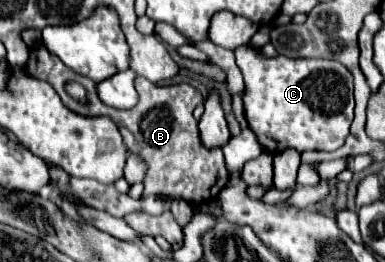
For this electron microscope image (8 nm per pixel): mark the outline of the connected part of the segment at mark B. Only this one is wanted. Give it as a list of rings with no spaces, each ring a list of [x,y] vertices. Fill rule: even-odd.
[[[37,46],[31,50],[31,76],[49,82],[57,94],[61,96],[63,104],[73,112],[83,116],[109,116],[125,124],[133,136],[137,138],[137,152],[147,160],[149,170],[145,174],[145,192],[143,196],[161,194],[161,196],[181,196],[187,202],[205,202],[211,200],[221,184],[221,180],[229,180],[229,170],[223,158],[221,148],[205,148],[199,136],[197,120],[193,118],[193,110],[197,104],[203,102],[203,96],[197,88],[189,84],[173,84],[173,86],[157,86],[147,78],[139,76],[135,80],[135,88],[139,92],[139,104],[131,110],[117,110],[103,104],[95,92],[95,82],[75,74],[69,70],[55,54],[45,50],[45,46]],[[65,82],[79,82],[87,90],[87,102],[79,104],[65,92]]]

